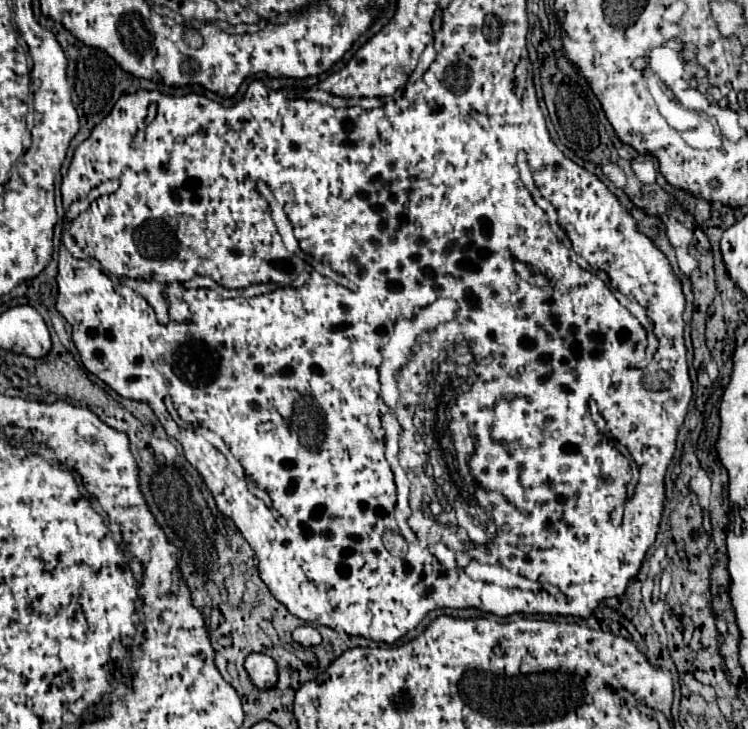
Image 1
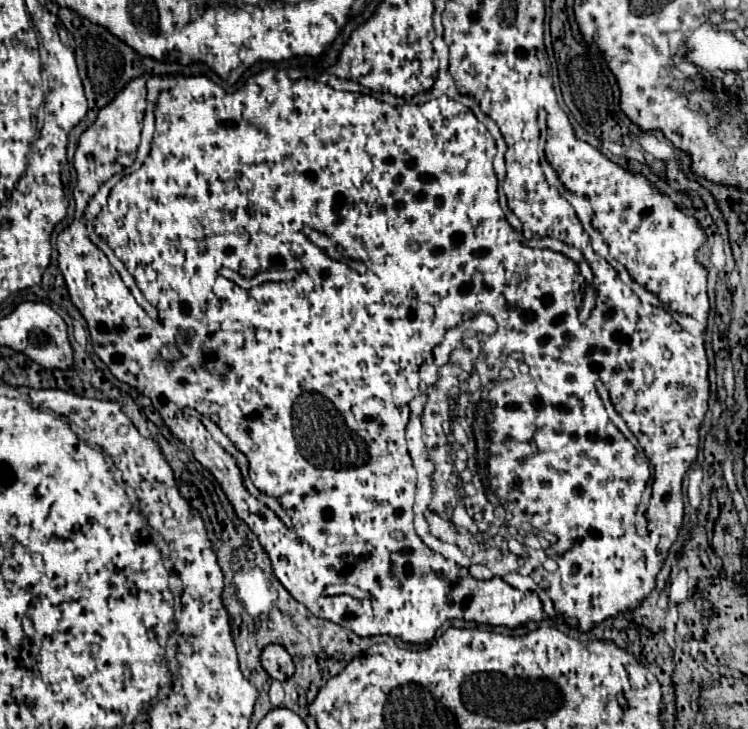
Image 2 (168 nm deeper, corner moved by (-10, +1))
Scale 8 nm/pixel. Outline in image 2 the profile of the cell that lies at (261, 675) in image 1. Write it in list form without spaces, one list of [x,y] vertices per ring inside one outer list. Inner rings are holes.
[[[270,644],[264,648],[262,658],[260,658],[264,670],[272,680],[288,680],[294,674],[294,664],[290,654],[286,652],[284,646],[280,644]]]

